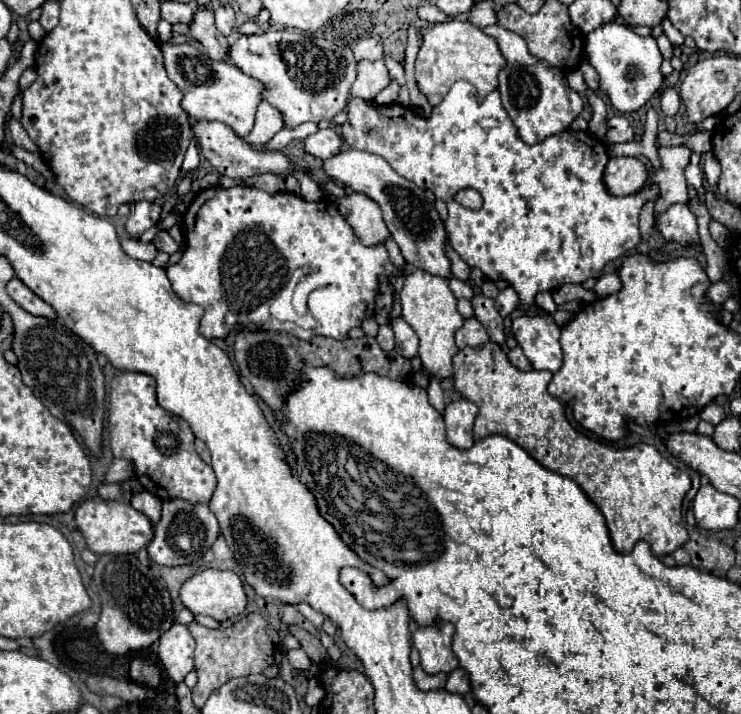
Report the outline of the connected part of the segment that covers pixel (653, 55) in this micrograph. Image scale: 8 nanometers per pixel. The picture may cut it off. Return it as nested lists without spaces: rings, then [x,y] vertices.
[[[608,22],[590,32],[586,36],[584,54],[600,76],[600,90],[608,94],[612,106],[620,112],[636,112],[642,108],[664,82],[660,74],[662,54],[656,46],[656,40],[652,36],[638,36],[624,24]]]

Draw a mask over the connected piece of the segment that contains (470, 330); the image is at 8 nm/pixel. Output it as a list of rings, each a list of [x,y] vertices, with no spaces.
[[[476,318],[466,320],[464,326],[456,332],[456,346],[458,346],[460,350],[464,350],[466,346],[470,346],[470,348],[480,348],[480,346],[484,346],[488,340],[490,340],[490,338],[488,338],[484,326],[482,326]]]

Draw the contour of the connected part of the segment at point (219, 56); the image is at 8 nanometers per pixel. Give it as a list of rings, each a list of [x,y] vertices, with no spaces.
[[[206,6],[194,12],[190,22],[190,36],[198,40],[210,60],[228,60],[228,40],[216,30],[214,14]]]

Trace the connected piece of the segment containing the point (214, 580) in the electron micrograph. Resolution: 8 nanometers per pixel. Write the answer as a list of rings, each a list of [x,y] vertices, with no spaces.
[[[202,570],[182,584],[180,600],[194,614],[212,616],[218,622],[240,616],[246,610],[246,592],[240,576],[232,570]]]

